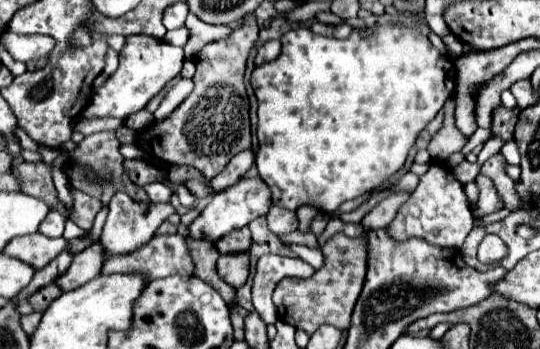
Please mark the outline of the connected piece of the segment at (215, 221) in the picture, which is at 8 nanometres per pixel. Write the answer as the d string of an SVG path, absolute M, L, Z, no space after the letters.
M242 177L238 183L226 187L224 191L216 193L212 197L212 201L208 203L208 207L200 213L200 217L190 225L190 237L196 239L206 239L206 241L218 241L224 233L230 233L234 229L242 229L246 227L250 221L264 217L268 213L268 209L272 207L272 199L270 199L270 189L268 185L260 179L260 177Z

